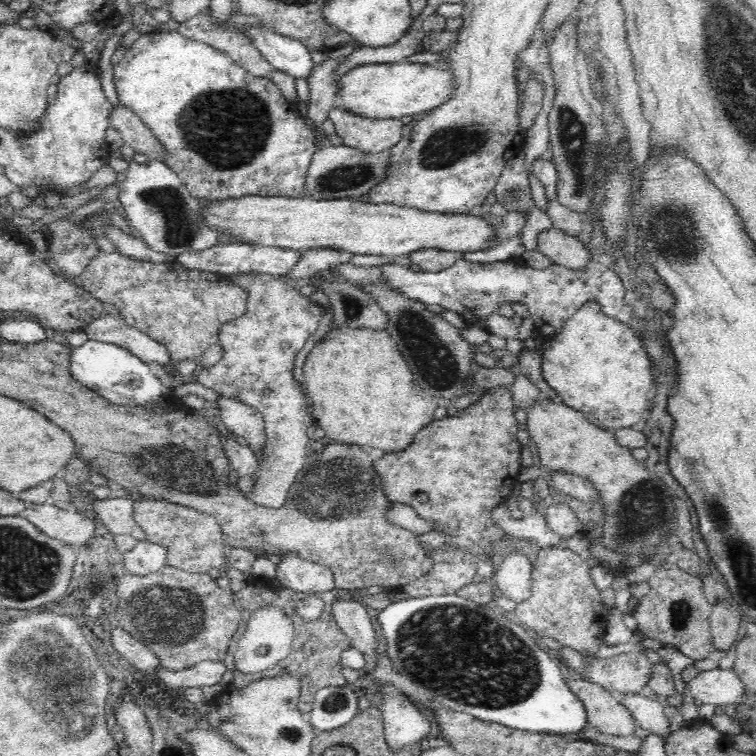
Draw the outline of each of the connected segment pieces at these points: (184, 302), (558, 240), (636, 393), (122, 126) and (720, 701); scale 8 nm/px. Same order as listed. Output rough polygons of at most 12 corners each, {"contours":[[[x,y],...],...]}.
{"contours":[[[104,249],[77,281],[175,368],[246,310],[220,274]],[[554,226],[538,235],[537,250],[576,271],[592,258],[577,235]],[[590,300],[542,352],[564,405],[643,424],[654,376],[632,328]],[[111,107],[108,126],[149,161],[163,160],[163,147],[132,108]],[[734,669],[699,671],[689,699],[738,705],[743,685]]]}

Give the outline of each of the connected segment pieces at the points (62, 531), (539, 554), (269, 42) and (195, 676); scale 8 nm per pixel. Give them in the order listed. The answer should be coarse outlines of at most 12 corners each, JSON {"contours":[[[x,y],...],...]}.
{"contours":[[[52,502],[26,506],[21,516],[73,547],[94,534],[90,518]],[[563,545],[532,551],[515,615],[578,653],[604,644],[610,611],[591,566]],[[252,27],[249,36],[274,69],[296,78],[316,65],[305,43]],[[202,661],[181,671],[158,668],[154,679],[171,689],[215,686],[225,662]]]}

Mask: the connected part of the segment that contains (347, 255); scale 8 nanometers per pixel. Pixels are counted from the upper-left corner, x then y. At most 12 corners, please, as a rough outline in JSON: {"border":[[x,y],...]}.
{"border":[[312,248],[288,276],[310,278],[319,271],[347,264],[353,251]]}

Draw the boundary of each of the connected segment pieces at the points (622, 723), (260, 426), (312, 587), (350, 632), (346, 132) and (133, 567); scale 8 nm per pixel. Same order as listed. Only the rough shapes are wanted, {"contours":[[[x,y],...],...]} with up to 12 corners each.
{"contours":[[[568,679],[589,724],[602,734],[630,736],[633,714],[602,686]],[[233,396],[217,403],[222,429],[245,438],[259,455],[265,438],[260,411]],[[281,557],[275,578],[282,587],[314,594],[336,588],[330,569]],[[338,599],[332,607],[351,647],[376,656],[376,628],[368,610]],[[334,106],[343,145],[387,152],[402,139],[399,118],[366,118]],[[138,541],[123,554],[128,573],[146,575],[166,565],[161,544]]]}

